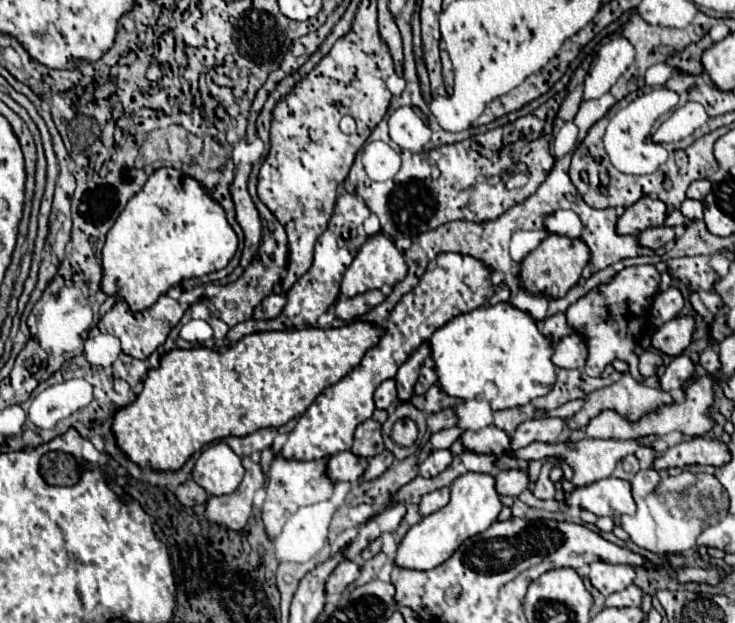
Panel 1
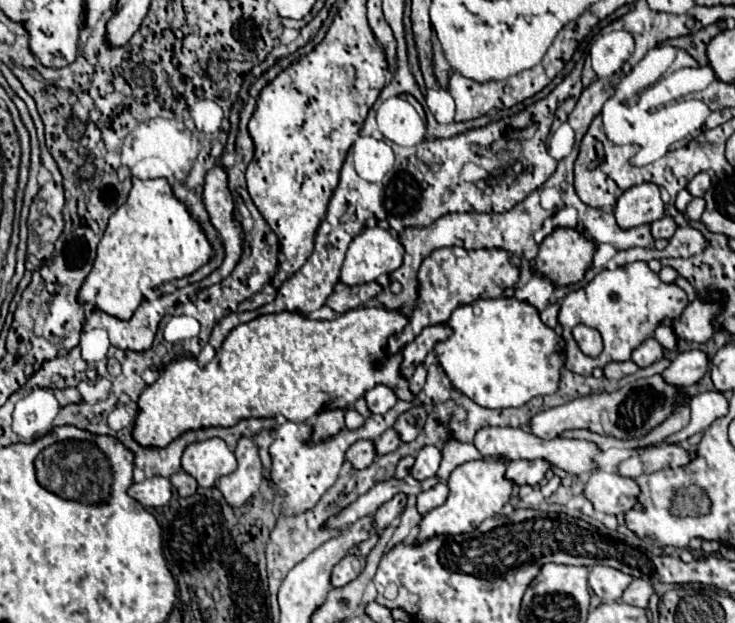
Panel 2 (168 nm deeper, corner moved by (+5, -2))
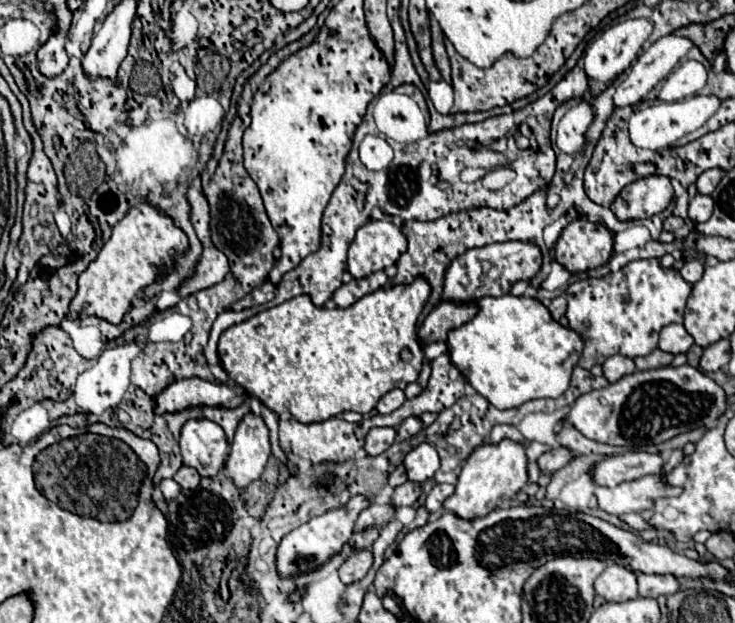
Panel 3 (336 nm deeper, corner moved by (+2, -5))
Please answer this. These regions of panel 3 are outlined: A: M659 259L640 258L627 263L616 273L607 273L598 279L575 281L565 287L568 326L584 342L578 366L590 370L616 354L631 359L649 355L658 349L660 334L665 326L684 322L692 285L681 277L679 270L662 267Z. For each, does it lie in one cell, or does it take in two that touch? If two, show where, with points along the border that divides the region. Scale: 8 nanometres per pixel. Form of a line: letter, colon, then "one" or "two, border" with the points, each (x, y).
A: one

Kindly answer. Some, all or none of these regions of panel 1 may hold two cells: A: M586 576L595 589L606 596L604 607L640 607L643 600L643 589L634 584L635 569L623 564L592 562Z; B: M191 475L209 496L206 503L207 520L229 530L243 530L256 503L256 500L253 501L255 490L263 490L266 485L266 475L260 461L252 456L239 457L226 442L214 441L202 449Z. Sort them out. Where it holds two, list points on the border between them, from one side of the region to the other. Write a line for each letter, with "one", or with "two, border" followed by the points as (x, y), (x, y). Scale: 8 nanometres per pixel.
A: two, border (633, 583), (625, 589), (610, 593), (606, 597)
B: two, border (242, 457), (241, 464), (244, 473), (238, 485), (229, 493), (209, 496)

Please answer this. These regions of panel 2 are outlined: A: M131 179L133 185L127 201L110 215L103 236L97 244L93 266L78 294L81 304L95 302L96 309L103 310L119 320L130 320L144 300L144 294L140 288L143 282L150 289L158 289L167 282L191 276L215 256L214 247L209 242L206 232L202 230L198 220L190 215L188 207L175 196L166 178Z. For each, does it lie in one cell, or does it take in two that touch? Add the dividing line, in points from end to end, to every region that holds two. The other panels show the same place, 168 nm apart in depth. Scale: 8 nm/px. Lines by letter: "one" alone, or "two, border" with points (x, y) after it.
A: one

